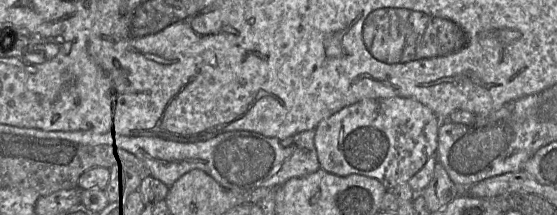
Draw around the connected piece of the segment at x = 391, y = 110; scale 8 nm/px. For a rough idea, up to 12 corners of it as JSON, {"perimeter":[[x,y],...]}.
{"perimeter":[[412,98],[322,120],[320,168],[387,190],[435,155],[442,120]]}

